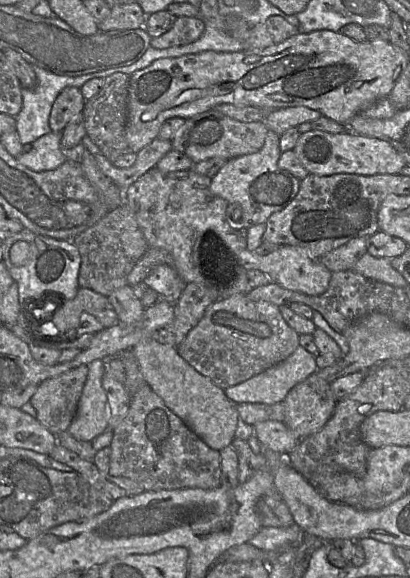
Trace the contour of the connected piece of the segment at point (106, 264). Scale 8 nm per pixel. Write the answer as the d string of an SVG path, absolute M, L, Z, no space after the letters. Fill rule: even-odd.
M126 202L110 210L95 225L77 235L73 239L73 244L77 247L81 258L78 285L106 297L127 285L129 273L149 247Z

